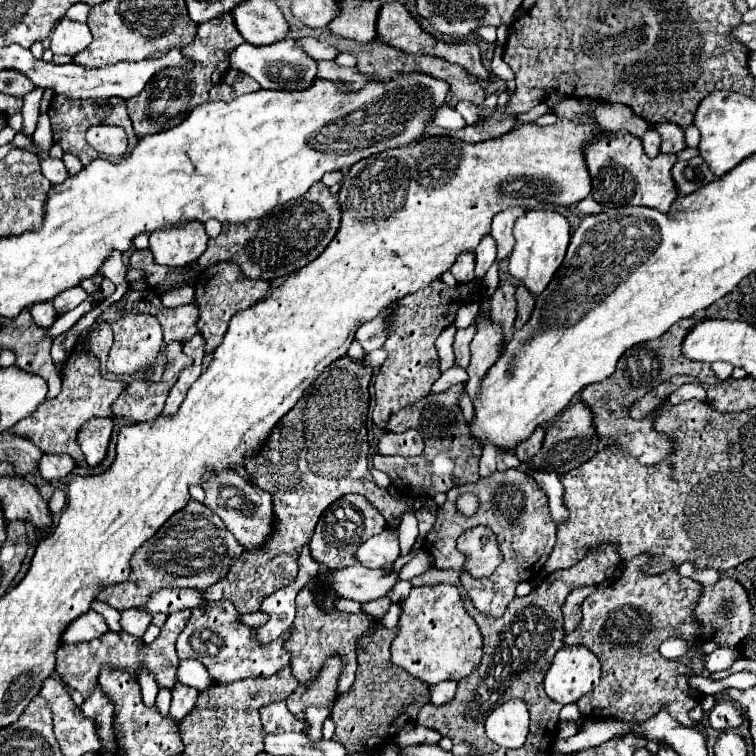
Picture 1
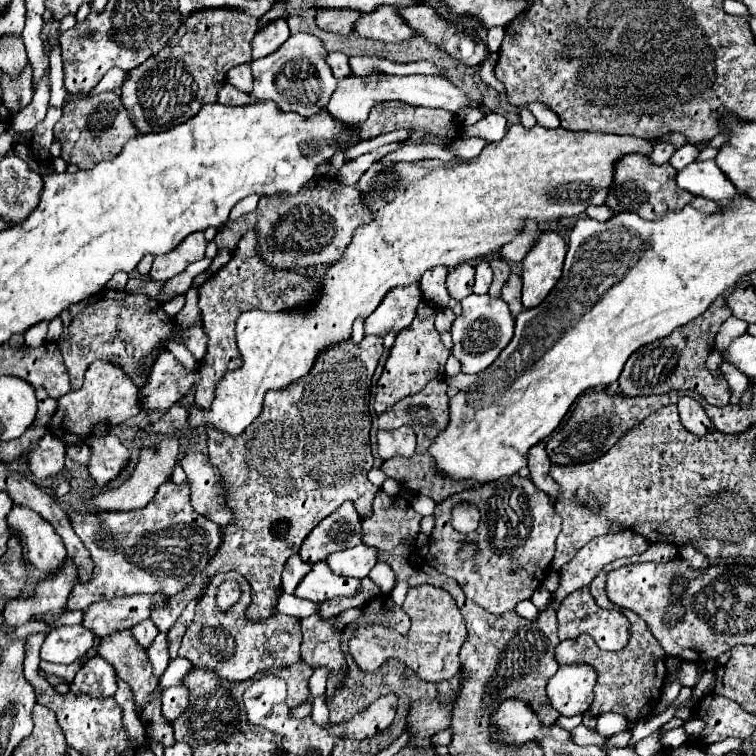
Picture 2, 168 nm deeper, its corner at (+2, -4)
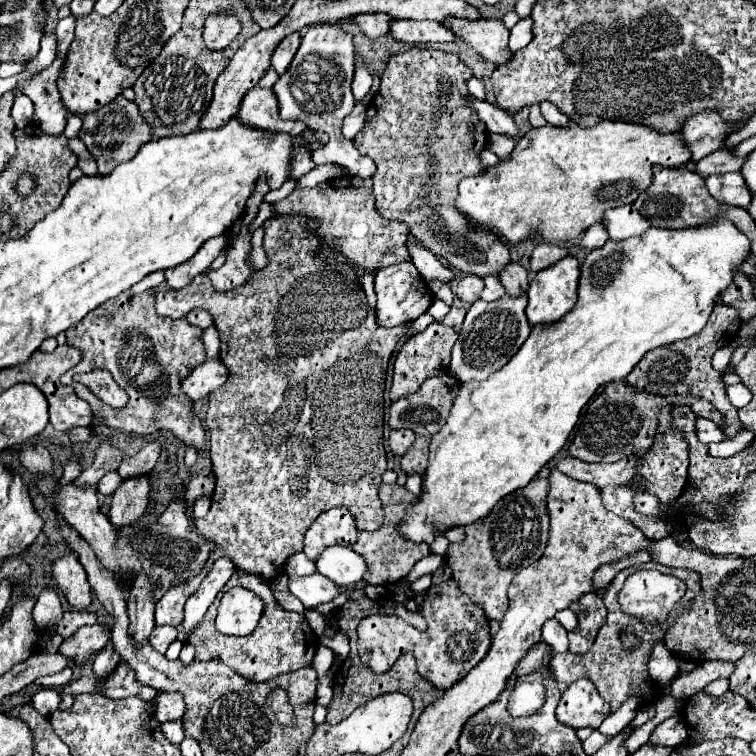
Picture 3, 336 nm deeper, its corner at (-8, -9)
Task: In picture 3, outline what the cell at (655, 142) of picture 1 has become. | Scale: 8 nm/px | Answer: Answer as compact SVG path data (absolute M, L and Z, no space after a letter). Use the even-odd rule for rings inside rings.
M700 112L686 120L682 128L682 138L690 150L690 162L698 162L706 154L722 148L726 136L730 134L732 124L724 122L716 112Z

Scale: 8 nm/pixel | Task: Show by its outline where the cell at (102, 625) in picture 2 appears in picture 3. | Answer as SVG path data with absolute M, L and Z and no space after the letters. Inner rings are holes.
M106 624L82 626L78 632L74 632L70 638L66 638L60 644L58 652L62 652L68 658L74 658L76 662L86 662L90 654L106 646L110 636L112 636L112 628Z

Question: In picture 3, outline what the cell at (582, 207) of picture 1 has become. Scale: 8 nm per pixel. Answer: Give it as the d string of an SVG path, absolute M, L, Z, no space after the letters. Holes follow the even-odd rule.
M632 206L606 210L602 226L614 240L620 240L620 238L626 240L626 238L630 238L634 234L642 234L642 232L646 232L646 228L650 228L650 224Z

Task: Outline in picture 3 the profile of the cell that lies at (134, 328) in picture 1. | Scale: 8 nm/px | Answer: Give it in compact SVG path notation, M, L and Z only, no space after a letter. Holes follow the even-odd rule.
M126 290L126 292L118 294L114 300L108 300L106 304L100 304L98 308L88 312L78 324L74 324L74 328L66 330L68 344L82 352L82 360L73 369L62 375L60 382L64 386L74 388L76 396L90 404L90 408L94 412L94 426L90 426L90 428L112 426L112 428L134 432L134 434L140 434L140 436L154 434L158 430L170 430L186 446L192 446L196 452L204 452L206 450L206 430L204 430L200 418L192 412L192 402L188 400L188 396L184 396L180 392L182 378L186 378L192 368L196 368L198 364L202 364L206 360L200 336L202 336L202 330L186 324L184 318L182 320L172 320L172 318L156 314L156 310L154 310L154 290L148 290L148 292L138 294L138 296L134 296L130 290ZM94 368L106 368L106 370L112 372L114 380L130 396L128 406L124 406L122 410L110 408L90 392L86 386L74 381L75 374L87 373L94 370Z

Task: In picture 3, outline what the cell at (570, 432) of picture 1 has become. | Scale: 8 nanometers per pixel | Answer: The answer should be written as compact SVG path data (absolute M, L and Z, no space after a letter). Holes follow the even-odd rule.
M624 382L606 384L602 392L588 404L582 422L568 446L568 456L584 460L584 462L616 462L630 454L642 454L652 446L658 414L666 406L690 406L698 416L704 416L718 424L718 416L722 416L710 402L694 398L694 396L654 396L646 392L634 392Z

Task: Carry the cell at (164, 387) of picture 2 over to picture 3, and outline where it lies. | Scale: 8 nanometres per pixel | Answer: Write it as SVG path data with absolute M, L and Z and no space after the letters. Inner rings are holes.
M214 358L206 360L198 368L194 368L184 380L182 380L182 392L192 400L206 398L214 388L220 388L226 382L226 368L224 364Z

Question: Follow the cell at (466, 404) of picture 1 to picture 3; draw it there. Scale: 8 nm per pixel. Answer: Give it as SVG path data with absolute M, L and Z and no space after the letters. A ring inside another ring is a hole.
M434 300L434 304L430 306L430 316L432 316L434 320L438 320L438 322L442 322L448 312L450 312L450 308L448 308L442 300Z

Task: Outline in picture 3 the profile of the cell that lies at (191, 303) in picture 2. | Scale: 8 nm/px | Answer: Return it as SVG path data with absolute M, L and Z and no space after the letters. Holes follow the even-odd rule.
M208 326L206 330L202 330L202 344L206 350L206 358L218 358L218 350L220 350L220 340L218 340L218 330L214 326Z

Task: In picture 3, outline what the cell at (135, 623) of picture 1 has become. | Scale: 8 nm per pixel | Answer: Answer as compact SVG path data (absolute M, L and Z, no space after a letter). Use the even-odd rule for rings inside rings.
M156 626L154 632L150 634L150 646L156 652L164 654L166 648L170 646L170 642L174 642L174 638L176 638L176 628L174 626Z

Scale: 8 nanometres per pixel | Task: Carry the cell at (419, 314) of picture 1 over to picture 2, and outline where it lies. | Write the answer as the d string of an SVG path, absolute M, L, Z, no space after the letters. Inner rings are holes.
M420 303L412 325L398 333L394 347L390 349L390 357L386 361L382 377L378 381L378 389L376 389L374 409L378 415L384 413L388 407L392 407L396 401L404 399L406 395L420 391L428 381L444 379L444 365L450 353L440 341L440 333L434 327L434 319L436 319L436 311L428 303Z

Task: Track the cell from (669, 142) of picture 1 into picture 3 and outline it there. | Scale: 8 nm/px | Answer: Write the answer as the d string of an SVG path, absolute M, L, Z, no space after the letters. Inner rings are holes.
M722 148L722 150L716 150L710 156L704 156L702 160L698 160L696 162L696 172L702 178L706 178L714 172L738 172L742 162L744 162L744 158L734 158L734 156L730 156L728 150Z

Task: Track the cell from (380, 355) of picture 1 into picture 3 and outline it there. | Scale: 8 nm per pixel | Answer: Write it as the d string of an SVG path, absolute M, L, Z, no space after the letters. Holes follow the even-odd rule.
M426 312L426 314L423 314L422 316L410 323L407 332L408 336L411 337L419 332L424 331L427 328L427 326L433 321L434 318L432 318L432 316L430 316L430 314Z

